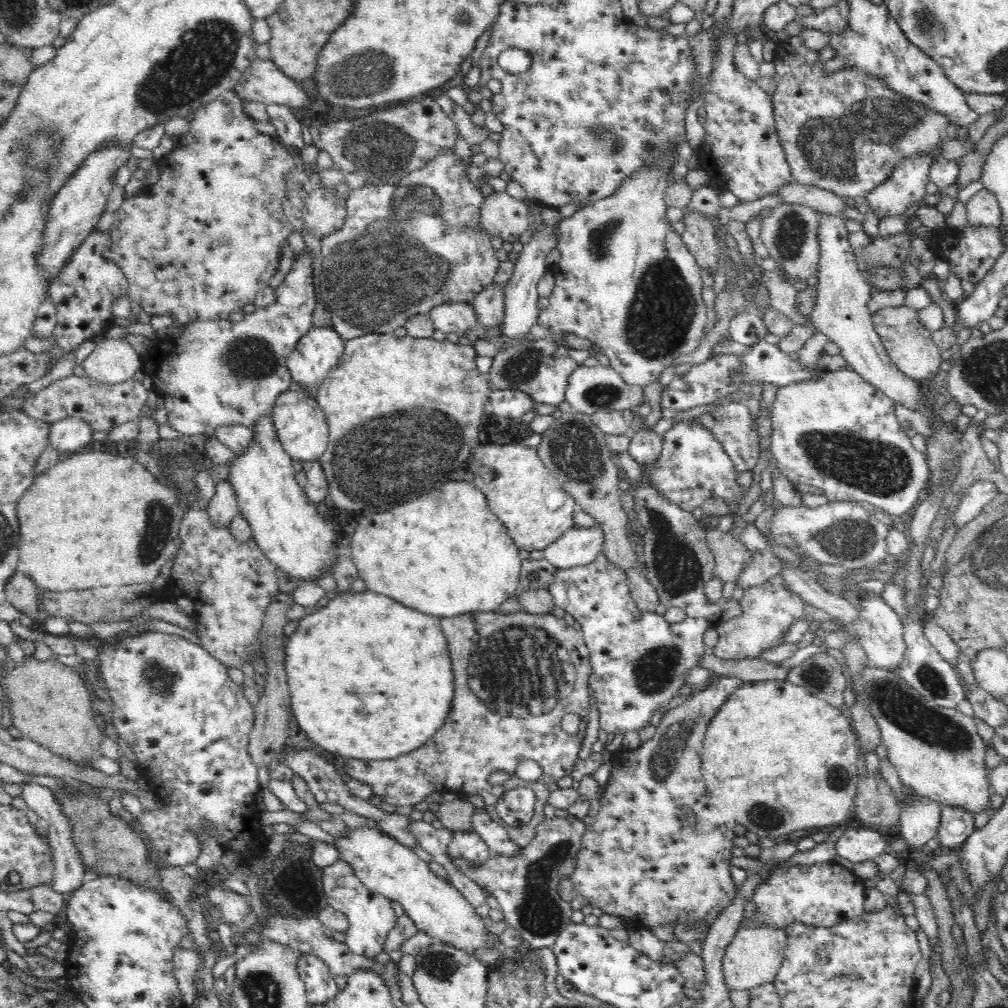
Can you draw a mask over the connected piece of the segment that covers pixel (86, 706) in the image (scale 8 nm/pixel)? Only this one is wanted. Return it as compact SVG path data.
M34 655L26 657L22 666L10 668L1 678L1 688L10 700L10 714L13 726L21 732L21 738L30 739L44 745L55 755L71 761L86 760L86 757L96 757L102 742L102 731L94 720L93 702L82 675L72 666L66 666L56 660L40 660Z

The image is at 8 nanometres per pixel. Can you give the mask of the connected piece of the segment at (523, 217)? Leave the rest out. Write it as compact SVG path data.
M488 191L477 228L506 242L524 240L529 232L529 204L512 198L507 191Z

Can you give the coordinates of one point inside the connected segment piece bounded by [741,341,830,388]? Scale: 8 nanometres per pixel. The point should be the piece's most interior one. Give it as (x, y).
(765, 362)

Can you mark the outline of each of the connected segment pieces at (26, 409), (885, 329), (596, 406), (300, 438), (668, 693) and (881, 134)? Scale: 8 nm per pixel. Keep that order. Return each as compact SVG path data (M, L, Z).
M68 376L56 380L40 390L36 396L24 402L22 411L32 417L38 417L52 424L66 417L82 417L90 422L95 431L111 431L116 426L130 422L142 414L146 406L149 391L143 383L135 379L106 384L89 377Z
M906 305L884 307L872 316L877 334L880 336L889 358L896 367L916 382L925 383L927 376L940 368L941 354L939 347L933 342L932 332L922 327L918 318L918 310L912 310Z
M580 365L568 377L567 383L565 400L577 413L591 415L599 411L626 411L647 404L643 388L626 384L611 367Z
M303 390L284 392L272 406L274 427L285 451L293 460L303 462L320 462L330 442L329 426L326 415L322 412L316 399L308 397Z
M603 550L592 564L557 568L546 589L552 595L554 605L571 614L581 625L585 643L589 648L592 667L589 684L596 698L599 725L604 731L614 735L629 731L638 732L642 727L650 725L654 712L678 694L678 690L683 686L683 672L697 665L697 658L705 652L703 636L714 624L706 618L687 617L686 620L671 625L656 613L643 614L630 598L625 571L610 564Z
M792 34L784 37L782 41L776 44L773 53L773 64L775 65L775 74L773 76L776 82L776 90L771 95L772 116L774 117L774 127L776 135L778 135L778 142L785 152L787 163L791 168L792 181L798 181L800 184L808 184L822 188L822 190L829 190L840 197L857 198L864 197L867 192L877 187L883 180L891 175L894 170L894 165L902 160L904 157L915 153L916 151L930 151L936 144L942 144L945 140L958 137L961 131L966 130L965 127L960 130L960 127L954 127L947 122L947 118L942 115L936 115L930 112L927 108L922 108L919 104L912 102L905 96L892 92L883 82L872 78L856 70L847 69L846 71L826 74L824 72L824 63L820 62L819 51L808 50L800 40L799 35Z

